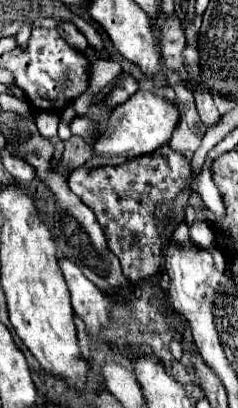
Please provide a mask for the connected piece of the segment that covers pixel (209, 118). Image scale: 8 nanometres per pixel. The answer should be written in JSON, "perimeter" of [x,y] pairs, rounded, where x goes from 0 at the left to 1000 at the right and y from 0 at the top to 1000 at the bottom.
{"perimeter":[[[861,218],[861,228],[853,233],[828,233],[819,238],[819,248],[828,248],[828,272],[836,272],[836,282],[845,282],[845,292],[853,292],[853,301],[878,311],[878,306],[895,306],[895,301],[912,301],[920,297],[920,272],[912,272],[912,262],[895,257],[895,238],[878,233],[878,223]]]}

